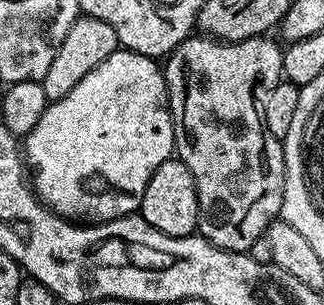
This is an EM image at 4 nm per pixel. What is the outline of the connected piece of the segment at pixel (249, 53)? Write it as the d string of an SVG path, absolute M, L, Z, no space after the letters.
M191 35L182 41L164 61L166 75L166 94L170 96L170 104L174 106L170 110L170 118L174 121L174 147L177 160L183 161L192 171L196 183L196 195L198 196L198 227L197 232L205 237L216 247L231 249L234 253L244 253L252 247L256 239L265 234L275 219L283 212L284 202L288 194L284 191L285 161L282 154L282 142L273 137L266 129L264 118L261 114L266 93L272 91L282 76L282 49L274 41L269 41L269 36L253 37L243 41L219 41L209 35Z

